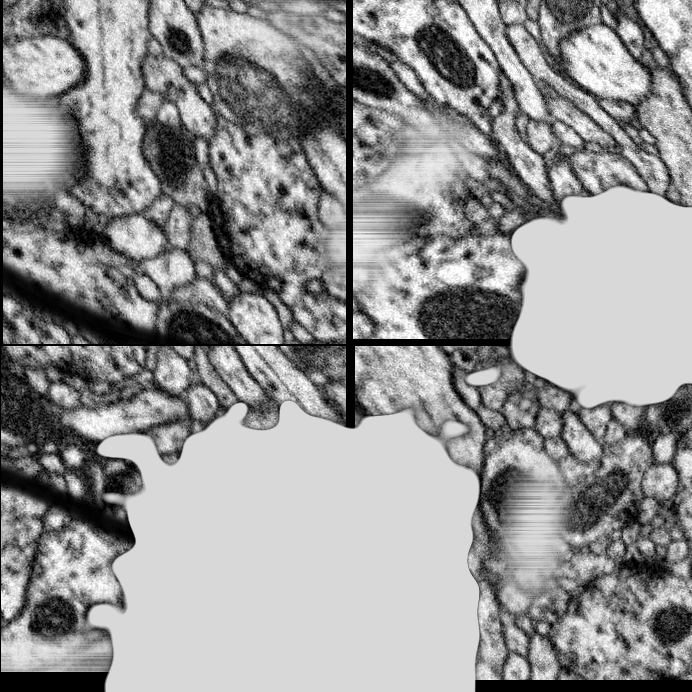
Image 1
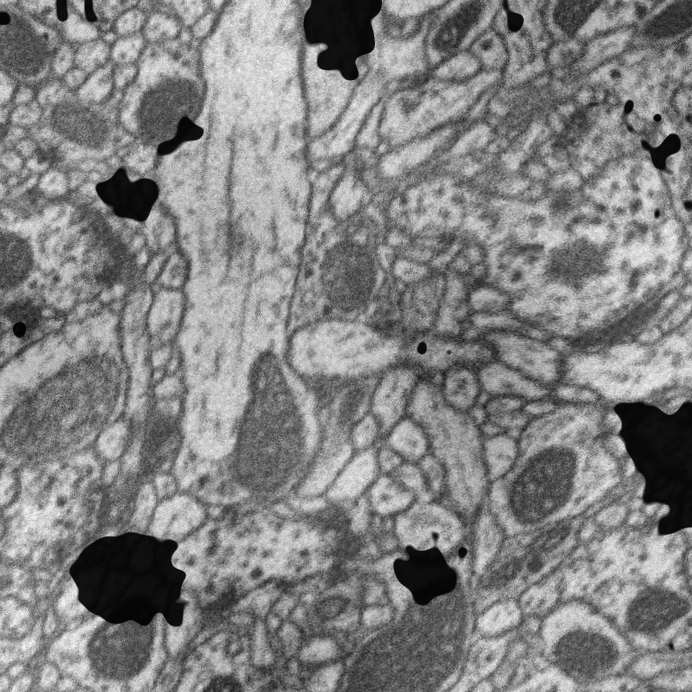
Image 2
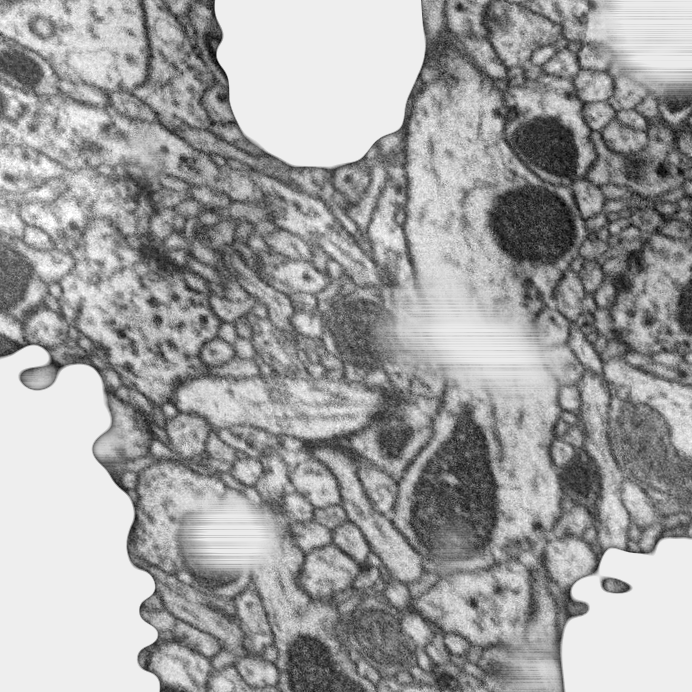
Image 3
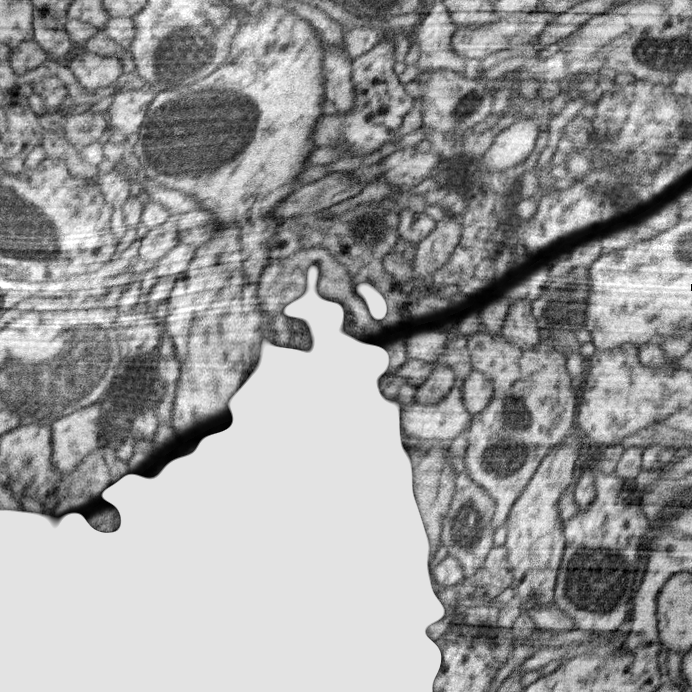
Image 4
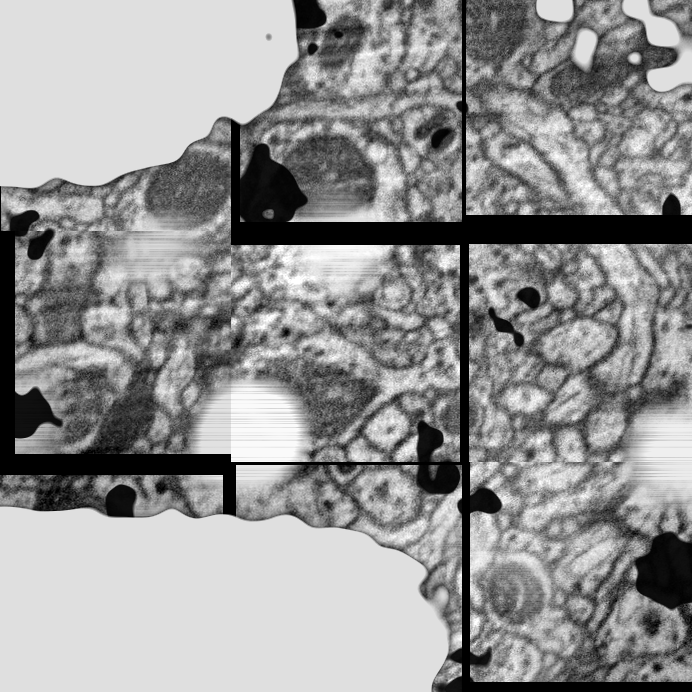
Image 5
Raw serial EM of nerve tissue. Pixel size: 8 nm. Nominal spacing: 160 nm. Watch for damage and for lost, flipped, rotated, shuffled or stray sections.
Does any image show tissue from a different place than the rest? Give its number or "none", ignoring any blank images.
none

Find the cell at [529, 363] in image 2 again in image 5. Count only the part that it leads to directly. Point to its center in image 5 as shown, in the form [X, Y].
[571, 455]

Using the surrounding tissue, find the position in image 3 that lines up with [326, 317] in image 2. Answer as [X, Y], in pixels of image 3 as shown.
[394, 376]

